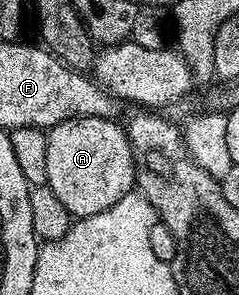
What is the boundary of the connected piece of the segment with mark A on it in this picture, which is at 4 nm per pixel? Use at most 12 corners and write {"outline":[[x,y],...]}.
{"outline":[[122,123],[47,132],[46,187],[72,217],[135,188]]}

